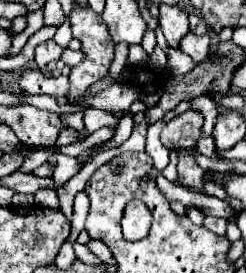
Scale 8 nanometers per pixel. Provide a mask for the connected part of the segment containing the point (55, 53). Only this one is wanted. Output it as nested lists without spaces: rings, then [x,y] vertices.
[[[53,39],[44,42],[36,47],[35,49],[35,62],[38,62],[38,66],[40,66],[40,70],[46,76],[49,76],[49,72],[47,72],[46,64],[52,61],[58,61],[62,54],[62,48],[55,43]]]

